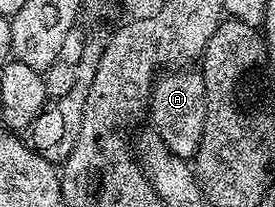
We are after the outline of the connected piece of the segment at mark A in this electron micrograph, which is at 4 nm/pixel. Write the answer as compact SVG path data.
M177 67L162 72L154 80L153 89L149 92L147 117L153 120L152 132L157 133L163 143L167 143L171 155L192 159L199 151L199 139L203 139L206 107L203 75L193 67Z

